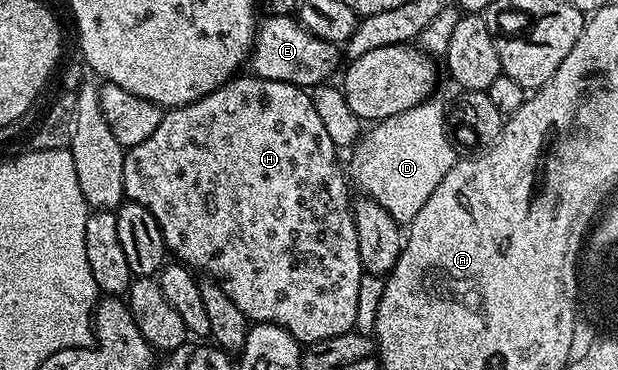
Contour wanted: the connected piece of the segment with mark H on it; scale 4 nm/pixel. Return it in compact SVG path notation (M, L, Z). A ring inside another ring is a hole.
M255 75L244 76L233 77L231 81L220 85L213 93L194 103L169 108L150 139L125 152L122 167L124 196L134 203L142 203L142 207L146 207L146 211L150 211L154 219L158 219L158 227L162 227L165 250L171 256L173 253L176 256L173 258L179 264L216 281L249 322L274 323L290 331L290 335L294 335L294 339L304 345L353 332L358 310L359 281L365 272L358 255L358 231L354 227L350 197L348 201L349 182L346 180L345 170L344 173L340 170L340 161L336 158L338 148L331 142L321 122L321 116L315 110L313 94L307 88L285 81L267 81Z

